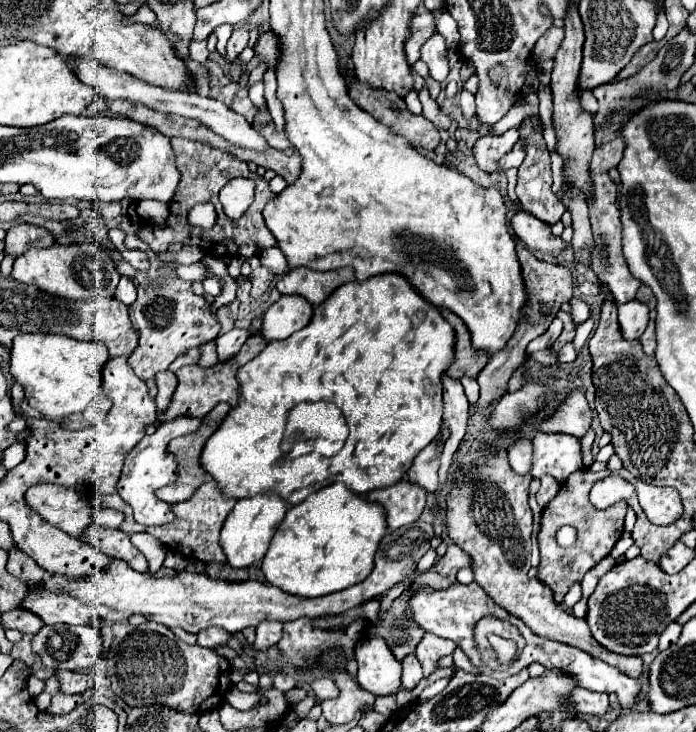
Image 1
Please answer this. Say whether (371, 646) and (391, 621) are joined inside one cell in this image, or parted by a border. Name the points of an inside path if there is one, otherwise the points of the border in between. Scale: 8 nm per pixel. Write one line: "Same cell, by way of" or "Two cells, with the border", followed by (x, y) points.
Two cells, with the border (364, 635), (376, 634), (379, 635), (379, 638), (386, 639), (387, 646), (390, 646), (392, 653), (394, 653), (395, 655), (395, 658), (401, 662)

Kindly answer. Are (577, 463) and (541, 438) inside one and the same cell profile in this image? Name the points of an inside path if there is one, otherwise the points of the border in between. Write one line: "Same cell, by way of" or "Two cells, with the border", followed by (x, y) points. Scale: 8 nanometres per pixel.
Same cell, by way of (561, 448)

